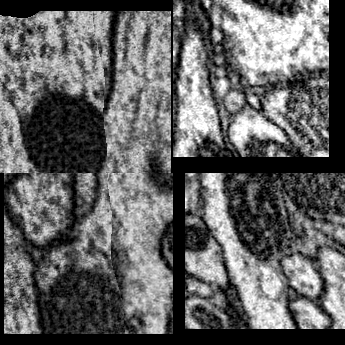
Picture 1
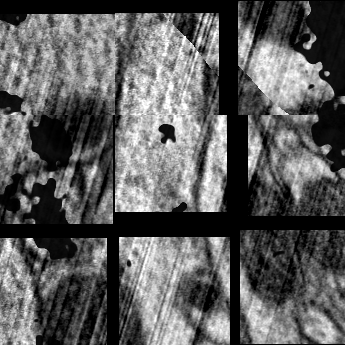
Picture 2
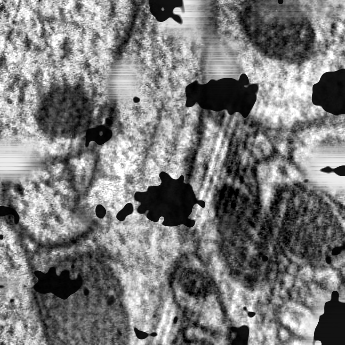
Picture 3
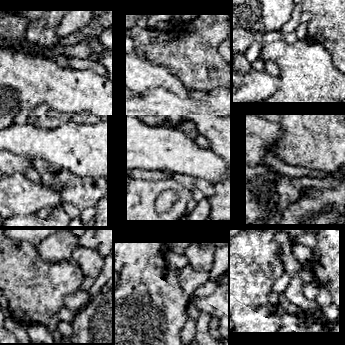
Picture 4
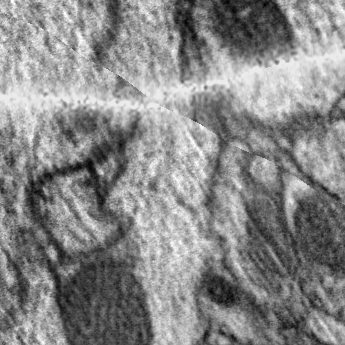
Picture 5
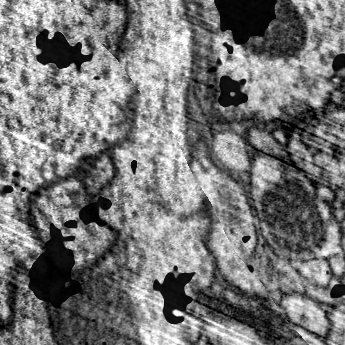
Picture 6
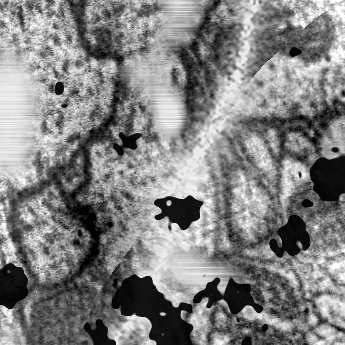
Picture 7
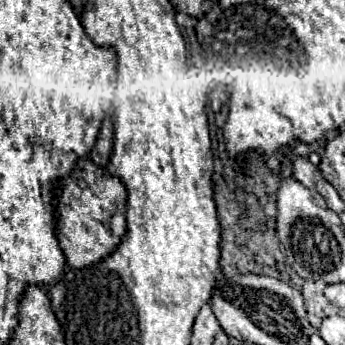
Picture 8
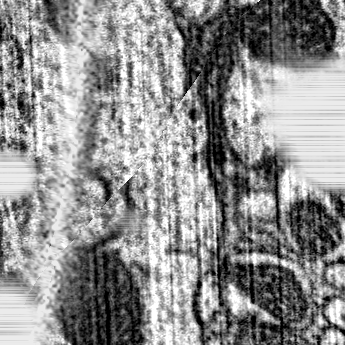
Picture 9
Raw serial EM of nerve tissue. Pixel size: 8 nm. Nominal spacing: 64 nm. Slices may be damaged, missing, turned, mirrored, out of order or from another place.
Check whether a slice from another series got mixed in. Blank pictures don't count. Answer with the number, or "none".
4

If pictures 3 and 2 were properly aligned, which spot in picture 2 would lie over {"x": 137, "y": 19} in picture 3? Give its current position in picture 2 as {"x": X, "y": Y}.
{"x": 139, "y": 44}

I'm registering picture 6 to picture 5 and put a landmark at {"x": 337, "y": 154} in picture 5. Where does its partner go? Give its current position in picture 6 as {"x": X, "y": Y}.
{"x": 330, "y": 146}

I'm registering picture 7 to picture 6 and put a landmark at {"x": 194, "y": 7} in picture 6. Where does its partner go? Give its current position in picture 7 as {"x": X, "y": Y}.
{"x": 190, "y": 45}

